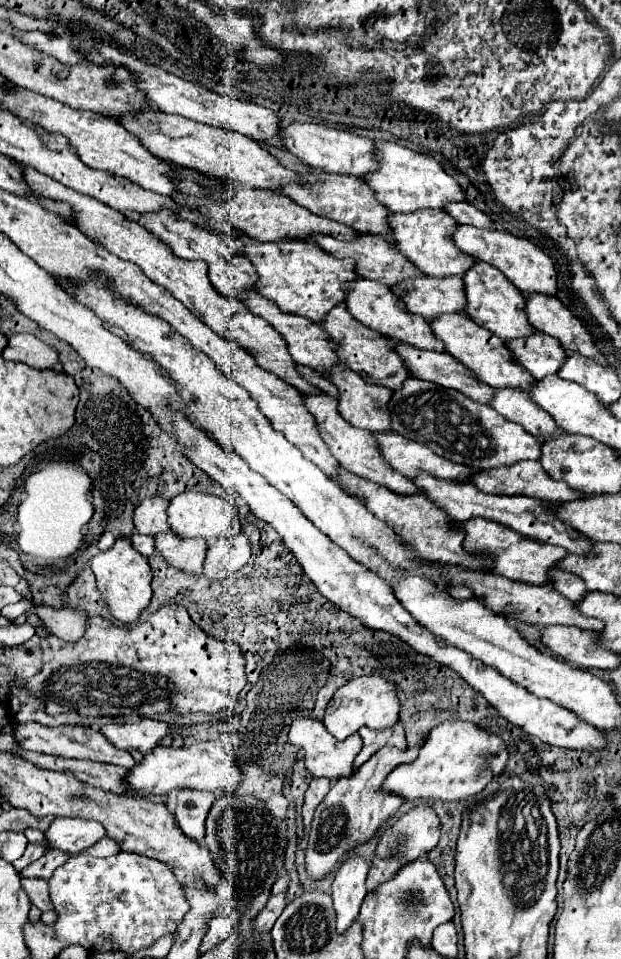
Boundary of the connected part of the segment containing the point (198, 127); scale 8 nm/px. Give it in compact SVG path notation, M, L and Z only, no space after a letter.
M144 112L138 116L122 116L118 118L120 124L126 126L128 132L138 136L142 144L158 158L172 162L180 168L196 170L204 176L216 176L216 180L224 182L240 182L248 188L258 188L258 190L272 190L280 192L282 186L298 182L298 174L284 168L270 152L266 152L260 144L254 140L230 132L230 130L220 130L212 126L204 126L202 122L186 120L182 116L172 116L164 112Z

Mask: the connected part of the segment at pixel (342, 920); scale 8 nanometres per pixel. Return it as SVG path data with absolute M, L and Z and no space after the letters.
M350 856L346 858L332 882L332 898L334 898L334 908L338 914L338 930L344 932L358 916L360 904L366 896L366 874L368 874L368 862L364 856Z

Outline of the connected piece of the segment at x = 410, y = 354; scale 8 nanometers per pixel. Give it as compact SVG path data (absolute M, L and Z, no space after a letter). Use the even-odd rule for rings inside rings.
M396 344L396 350L404 358L406 368L410 370L412 376L440 384L442 388L458 390L464 396L468 396L480 404L490 404L490 400L494 396L494 388L480 382L474 376L474 372L468 370L452 354L418 350L408 344Z

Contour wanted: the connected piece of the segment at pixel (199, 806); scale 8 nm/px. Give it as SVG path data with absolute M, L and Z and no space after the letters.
M176 790L178 802L174 810L174 818L178 828L190 840L202 842L204 840L204 822L208 810L214 802L212 792L192 792L192 790Z

